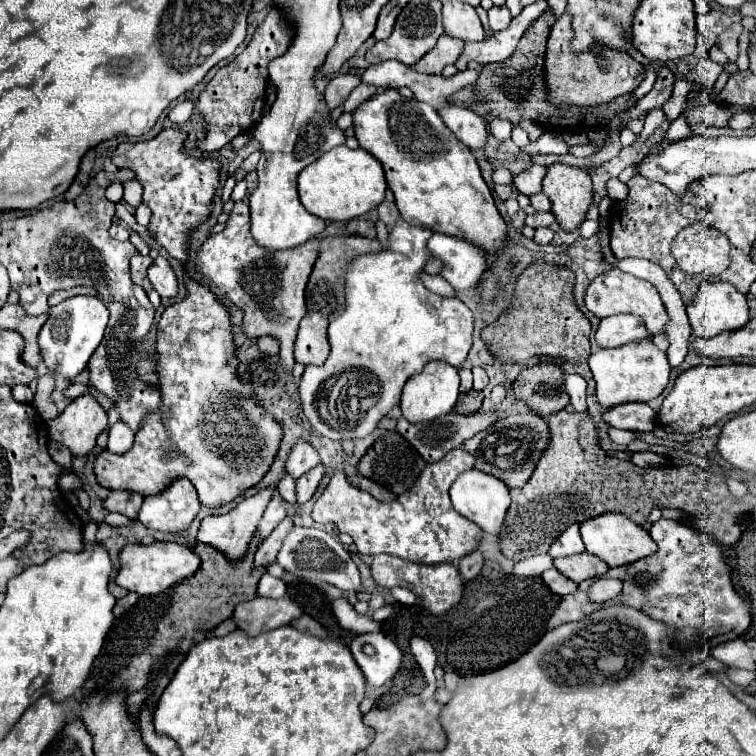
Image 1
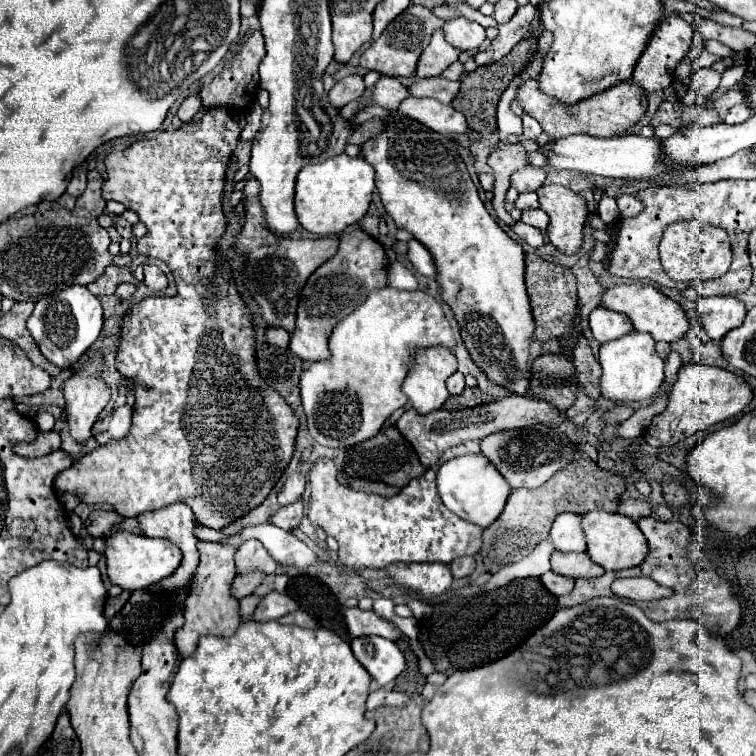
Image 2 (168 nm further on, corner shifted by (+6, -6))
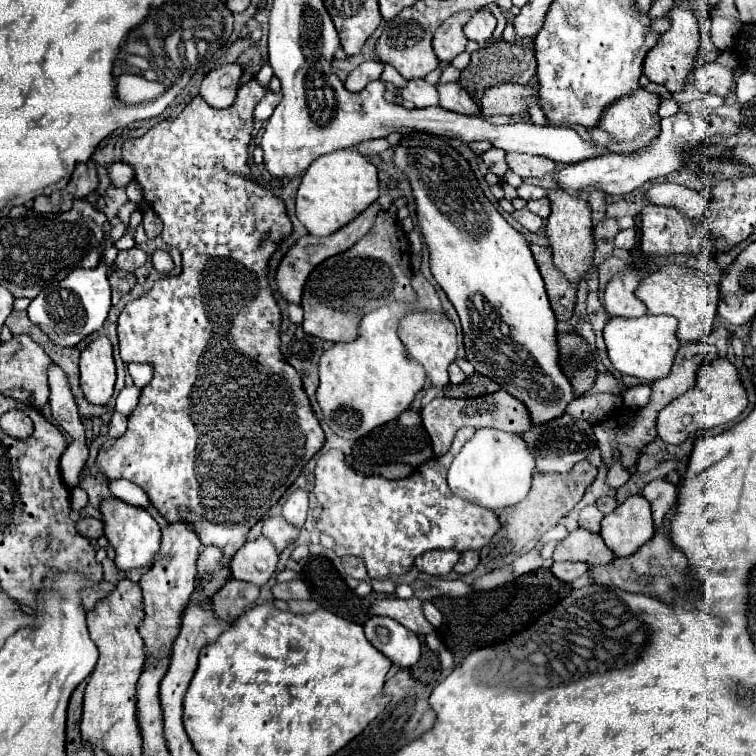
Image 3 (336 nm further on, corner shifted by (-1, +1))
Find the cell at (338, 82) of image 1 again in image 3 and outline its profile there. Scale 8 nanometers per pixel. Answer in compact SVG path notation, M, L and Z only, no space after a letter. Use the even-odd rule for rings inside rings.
M365 61L365 63L361 63L357 69L353 69L347 75L347 79L345 79L343 85L345 85L347 91L357 93L357 91L365 89L367 83L379 79L381 73L383 73L383 63L381 61Z

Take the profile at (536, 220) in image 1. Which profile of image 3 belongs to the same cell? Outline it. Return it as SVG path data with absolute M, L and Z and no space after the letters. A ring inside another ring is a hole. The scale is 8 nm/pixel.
M547 197L537 199L537 201L527 201L527 209L533 211L535 215L539 215L541 219L547 219L549 213L551 213L551 205L549 205L549 199Z

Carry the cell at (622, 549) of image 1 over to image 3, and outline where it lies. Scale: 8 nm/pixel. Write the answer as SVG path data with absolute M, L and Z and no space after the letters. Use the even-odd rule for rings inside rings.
M629 497L613 513L601 521L601 537L615 557L631 557L655 533L649 501L645 497Z

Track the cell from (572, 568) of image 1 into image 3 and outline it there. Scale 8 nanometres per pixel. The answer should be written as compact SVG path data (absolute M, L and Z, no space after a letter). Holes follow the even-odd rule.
M575 529L563 541L557 543L553 551L555 561L571 561L571 563L587 563L587 565L607 565L615 557L611 549L603 543L601 535L587 533L583 529Z

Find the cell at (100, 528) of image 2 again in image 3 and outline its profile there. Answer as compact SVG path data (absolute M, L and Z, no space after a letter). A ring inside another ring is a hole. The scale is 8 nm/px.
M81 517L77 521L77 531L89 539L97 539L103 535L103 521L101 519L91 519L91 517Z

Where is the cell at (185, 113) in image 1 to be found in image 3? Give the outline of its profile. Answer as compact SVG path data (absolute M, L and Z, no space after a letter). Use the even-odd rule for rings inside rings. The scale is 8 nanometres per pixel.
M235 63L213 69L203 79L203 83L199 87L199 97L215 109L227 109L235 99L241 75L243 75L243 71Z

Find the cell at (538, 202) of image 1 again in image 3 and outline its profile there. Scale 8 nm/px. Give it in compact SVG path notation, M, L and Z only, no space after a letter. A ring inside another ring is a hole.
M523 183L519 189L517 189L519 197L529 201L529 199L541 199L547 195L547 191L543 187L537 187L537 185L529 185L529 183Z

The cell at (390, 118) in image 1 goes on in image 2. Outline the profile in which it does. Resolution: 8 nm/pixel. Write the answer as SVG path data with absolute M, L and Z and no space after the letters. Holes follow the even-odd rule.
M392 114L386 130L362 144L362 158L374 166L376 188L396 226L408 230L428 248L428 252L432 252L438 268L436 282L440 298L452 308L460 326L460 336L474 364L500 388L518 396L530 396L530 344L534 340L534 320L524 284L524 250L484 208L466 164L458 154L458 144L432 132L424 124Z

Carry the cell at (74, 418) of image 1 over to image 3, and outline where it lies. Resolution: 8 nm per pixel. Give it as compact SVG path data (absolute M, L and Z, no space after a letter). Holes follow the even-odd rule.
M97 337L81 353L81 391L93 405L107 405L115 387L113 349L107 337Z

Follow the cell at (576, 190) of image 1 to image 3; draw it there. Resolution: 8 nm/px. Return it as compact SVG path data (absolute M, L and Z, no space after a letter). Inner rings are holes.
M551 189L549 191L551 201L551 215L547 219L547 237L551 241L553 249L553 263L559 267L571 281L579 281L585 271L593 265L593 225L591 225L591 207L585 199L579 199L577 195L571 195L563 189Z

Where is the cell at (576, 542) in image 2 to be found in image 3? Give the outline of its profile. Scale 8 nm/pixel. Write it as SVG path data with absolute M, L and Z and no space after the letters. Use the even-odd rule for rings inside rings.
M587 505L579 511L579 517L577 517L577 523L581 529L587 529L591 533L599 533L599 523L603 519L603 513L595 507L595 505Z

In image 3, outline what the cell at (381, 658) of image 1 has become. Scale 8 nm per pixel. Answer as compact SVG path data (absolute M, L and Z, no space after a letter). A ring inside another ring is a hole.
M371 617L365 625L365 637L371 645L381 651L399 669L409 669L419 661L421 643L415 633L391 621L389 617Z

